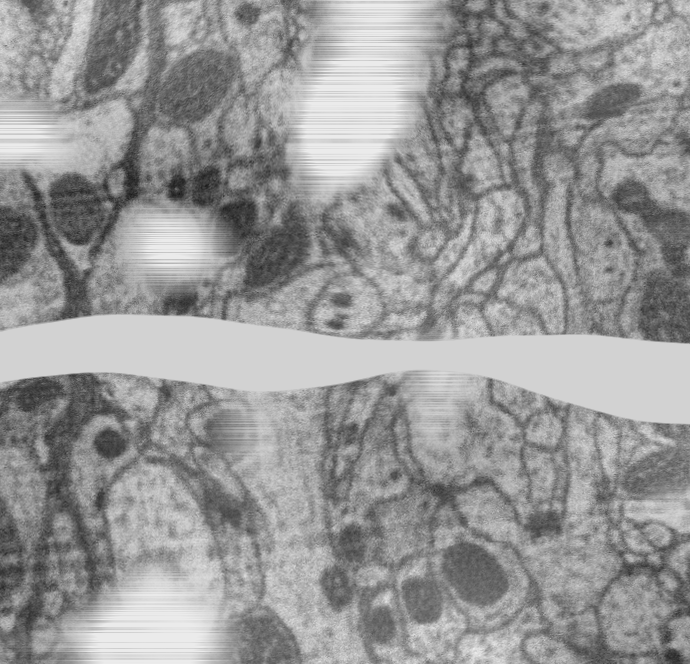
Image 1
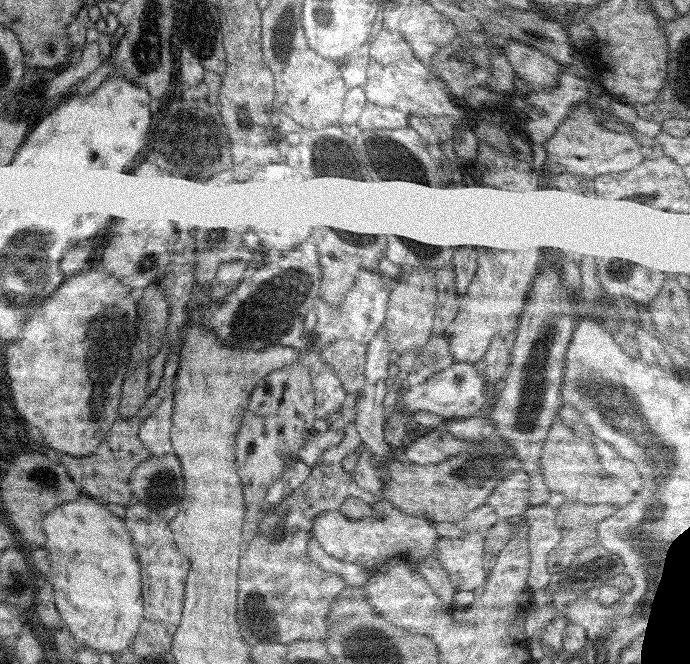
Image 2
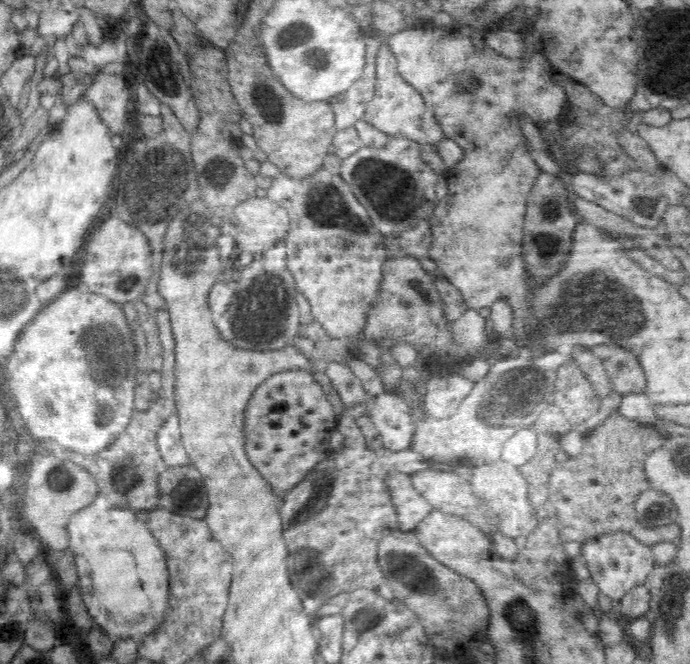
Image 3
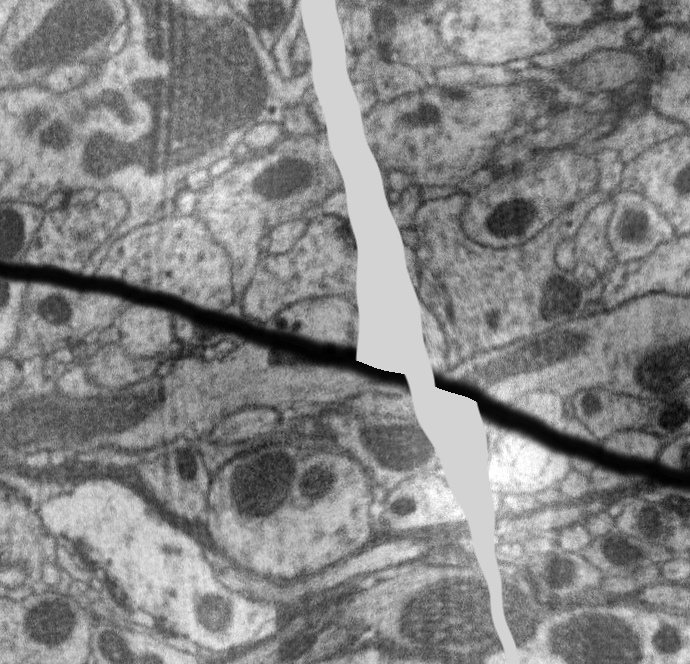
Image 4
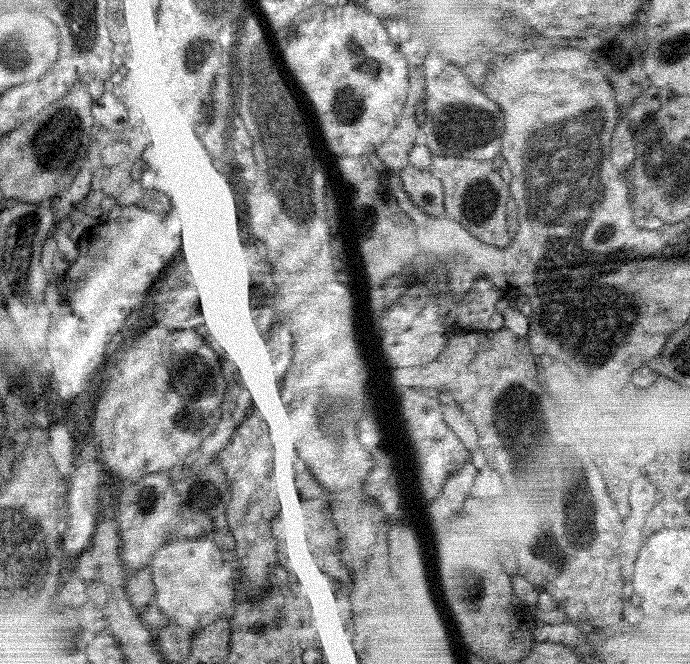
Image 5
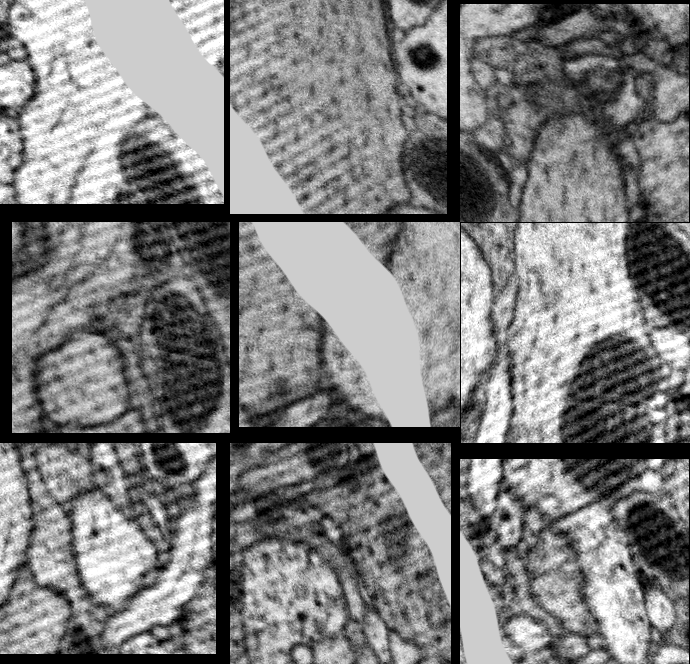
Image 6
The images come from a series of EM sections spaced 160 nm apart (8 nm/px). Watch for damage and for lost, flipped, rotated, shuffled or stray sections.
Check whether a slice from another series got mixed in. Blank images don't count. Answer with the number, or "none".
6

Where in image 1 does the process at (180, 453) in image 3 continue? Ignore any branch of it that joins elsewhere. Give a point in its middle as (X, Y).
(291, 244)

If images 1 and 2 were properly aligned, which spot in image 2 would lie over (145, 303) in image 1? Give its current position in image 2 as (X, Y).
(84, 385)

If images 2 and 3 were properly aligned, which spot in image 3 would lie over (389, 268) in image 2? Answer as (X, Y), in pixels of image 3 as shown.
(359, 238)

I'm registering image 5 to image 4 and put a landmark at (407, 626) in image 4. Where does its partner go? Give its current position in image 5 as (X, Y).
(2, 524)

